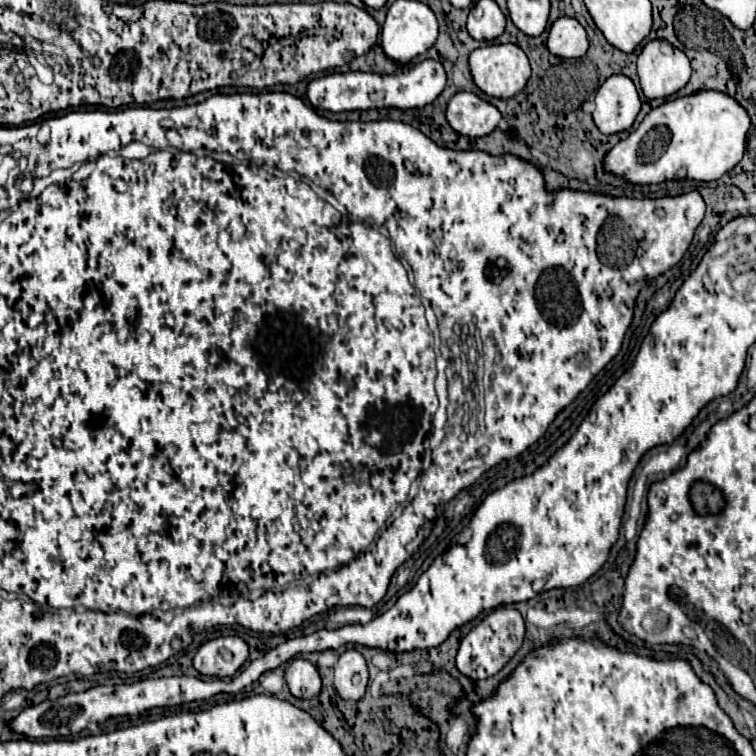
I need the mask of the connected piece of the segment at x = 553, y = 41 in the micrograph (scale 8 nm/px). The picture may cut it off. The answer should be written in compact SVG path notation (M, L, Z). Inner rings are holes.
M558 18L546 42L548 50L560 58L582 58L588 50L588 36L576 18Z

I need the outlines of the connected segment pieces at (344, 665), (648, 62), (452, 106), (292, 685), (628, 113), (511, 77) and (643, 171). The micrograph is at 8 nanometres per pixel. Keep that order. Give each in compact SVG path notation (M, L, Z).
M346 650L340 654L334 670L334 686L340 698L360 700L368 686L368 666L360 652Z
M666 40L648 42L638 56L640 88L648 100L672 96L688 84L690 74L688 58Z
M456 92L446 108L446 120L454 132L480 138L490 134L502 120L500 112L472 92Z
M294 658L292 662L288 662L286 684L292 696L302 698L302 700L310 700L318 696L322 690L322 680L316 666L304 658Z
M610 76L596 92L596 110L592 112L594 124L602 134L618 134L628 130L638 112L640 96L628 76Z
M490 44L470 54L470 74L484 94L494 98L512 98L526 86L530 78L530 64L516 44Z
M706 90L706 92L696 92L686 98L676 98L668 100L658 108L652 108L638 130L634 130L628 138L620 140L602 160L604 172L614 174L618 178L624 178L630 184L640 184L640 186L650 186L650 184L660 184L666 180L674 178L690 178L698 182L712 182L718 180L720 176L728 174L744 154L744 140L746 132L750 126L750 118L738 102L722 92Z

